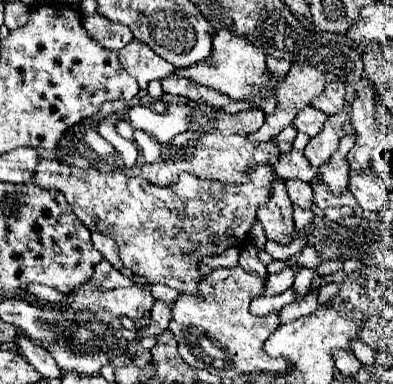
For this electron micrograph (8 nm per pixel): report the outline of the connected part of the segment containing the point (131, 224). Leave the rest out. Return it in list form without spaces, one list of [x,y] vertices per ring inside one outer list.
[[[42,160],[30,184],[64,194],[88,230],[98,230],[114,238],[124,266],[134,274],[146,276],[150,284],[166,284],[178,292],[196,294],[200,260],[222,254],[232,246],[240,248],[256,222],[258,206],[270,194],[274,179],[272,166],[266,164],[252,166],[246,184],[200,182],[200,178],[182,174],[176,186],[158,188],[140,176],[126,176],[122,172],[106,174],[92,168],[80,170],[58,164],[56,160]]]

